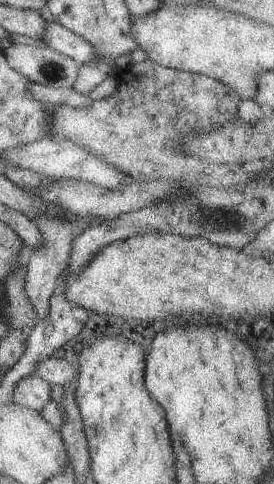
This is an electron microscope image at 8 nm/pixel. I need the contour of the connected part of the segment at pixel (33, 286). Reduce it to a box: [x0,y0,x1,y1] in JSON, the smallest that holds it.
[24,218,81,321]

